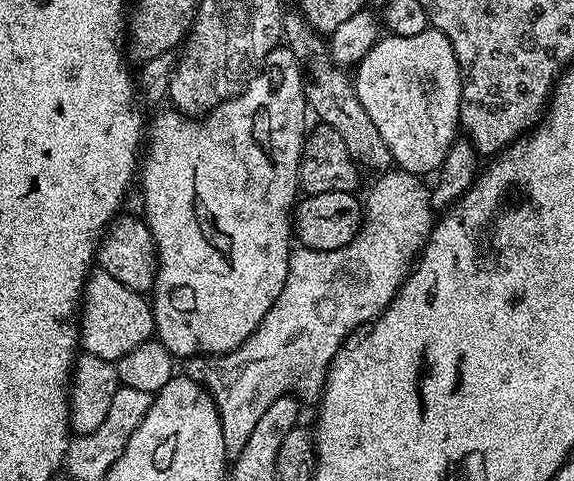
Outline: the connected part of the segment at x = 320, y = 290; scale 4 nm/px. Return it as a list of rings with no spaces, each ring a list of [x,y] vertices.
[[[388,170],[377,180],[367,200],[365,196],[365,223],[353,242],[324,252],[296,247],[289,258],[285,286],[277,302],[273,302],[269,314],[265,314],[261,326],[249,334],[247,341],[222,356],[192,356],[186,361],[186,375],[198,380],[217,406],[221,435],[225,438],[228,453],[237,454],[242,450],[245,442],[249,442],[249,434],[253,434],[253,426],[257,426],[258,420],[265,415],[265,410],[269,410],[277,398],[295,390],[291,388],[299,384],[303,392],[322,393],[327,371],[340,348],[348,343],[347,335],[355,331],[358,333],[364,326],[370,325],[391,305],[411,271],[413,261],[427,243],[433,227],[431,188],[423,185],[416,173],[402,170]]]

